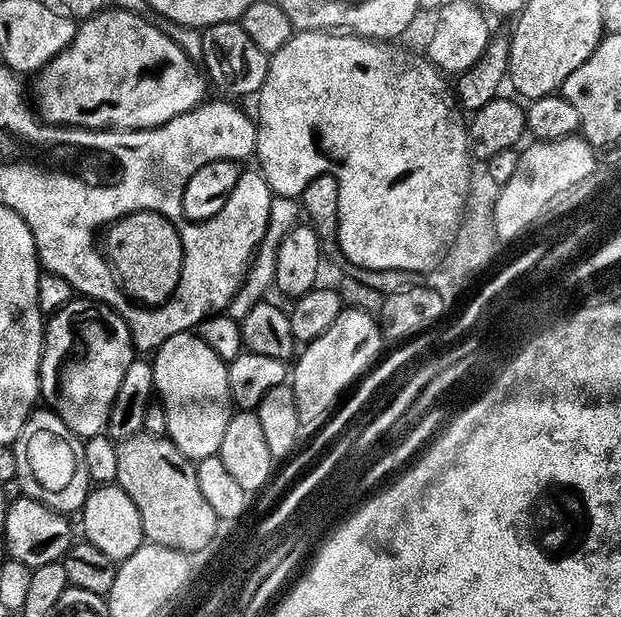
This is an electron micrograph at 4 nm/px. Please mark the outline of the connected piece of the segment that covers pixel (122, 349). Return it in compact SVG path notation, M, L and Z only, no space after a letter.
M75 297L72 303L67 303L55 316L45 323L45 338L43 341L43 360L39 374L39 389L41 399L50 410L54 411L74 435L84 441L97 438L108 430L111 410L117 401L125 373L137 359L137 348L131 338L131 330L126 318L109 305L99 303L96 299Z

